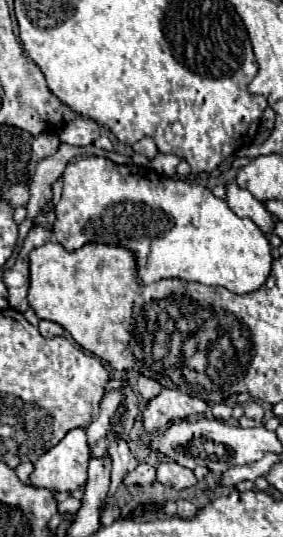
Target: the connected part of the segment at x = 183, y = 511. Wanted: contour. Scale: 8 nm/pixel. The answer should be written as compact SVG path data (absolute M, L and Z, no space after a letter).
M177 500L177 516L179 518L193 518L197 514L197 506L187 500Z

